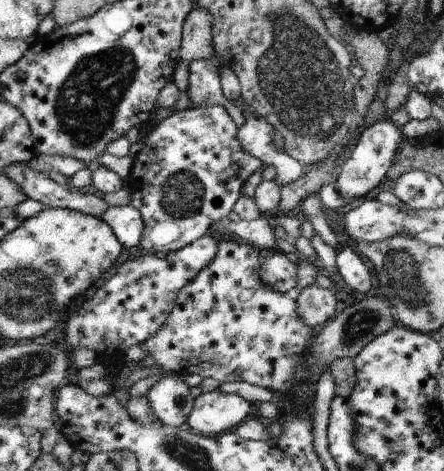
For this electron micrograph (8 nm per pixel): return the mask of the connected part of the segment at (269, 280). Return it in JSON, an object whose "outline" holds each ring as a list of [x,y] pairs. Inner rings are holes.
{"outline":[[[276,251],[260,262],[260,276],[268,288],[288,292],[297,284],[296,264],[286,254]]]}

